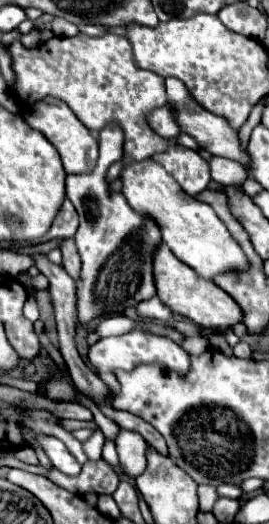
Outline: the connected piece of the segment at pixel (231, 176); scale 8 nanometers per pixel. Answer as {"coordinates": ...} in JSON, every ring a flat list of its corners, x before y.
{"coordinates":[[211,157,209,171,211,171,211,179,225,187,241,185,247,179,247,169,241,163,225,159,225,157]]}

